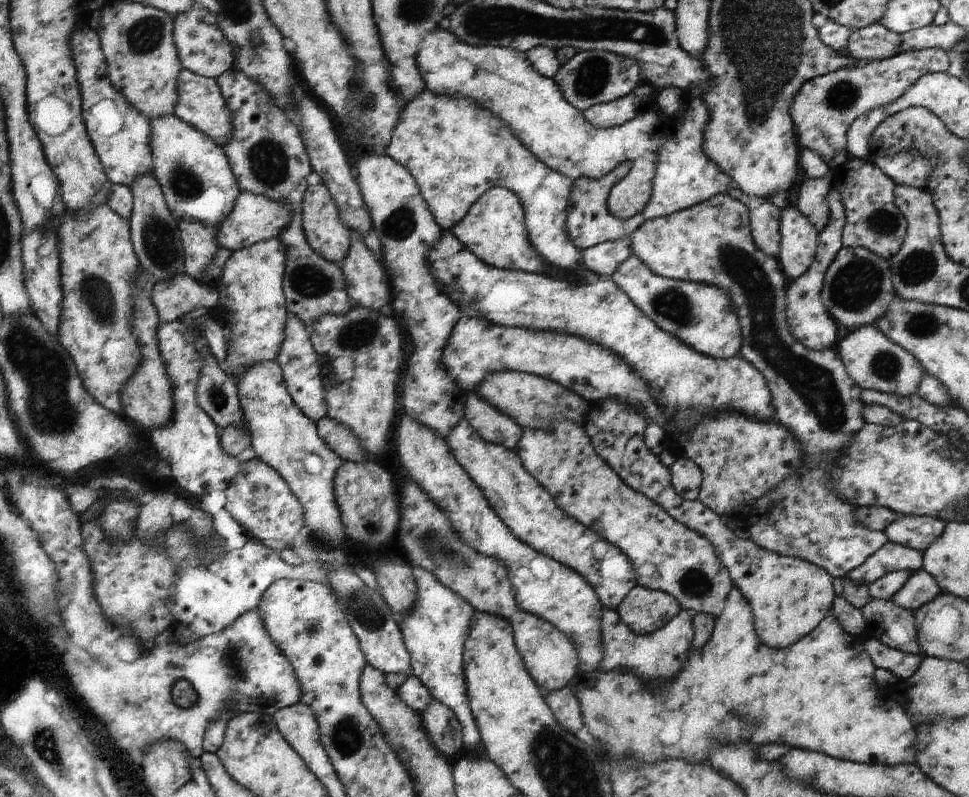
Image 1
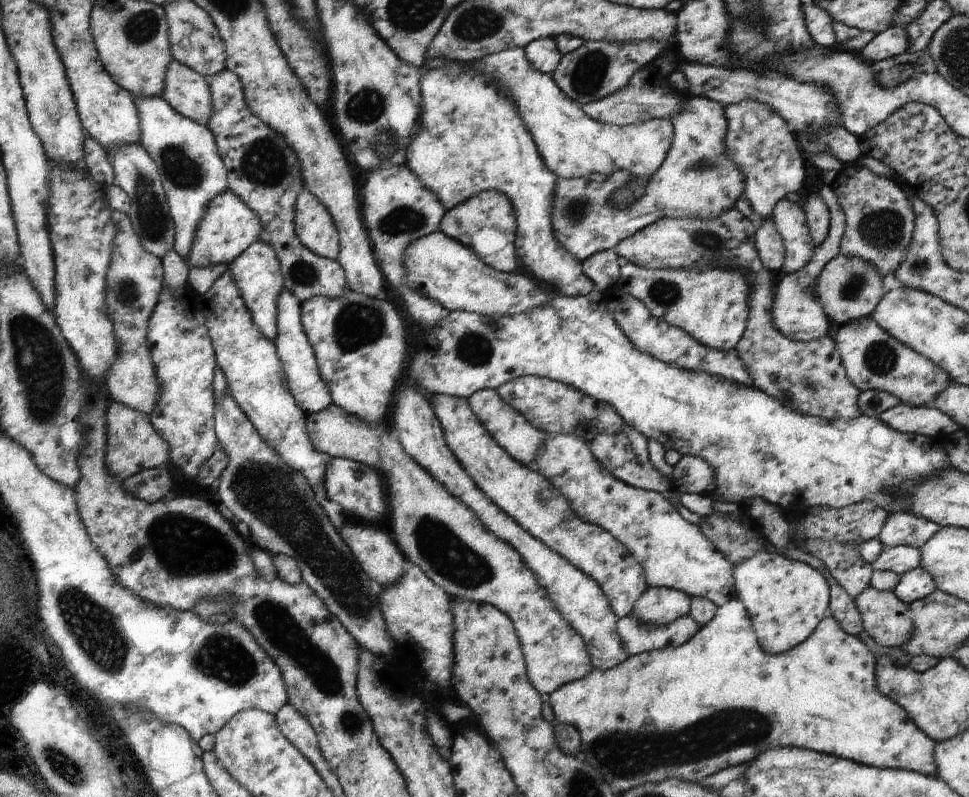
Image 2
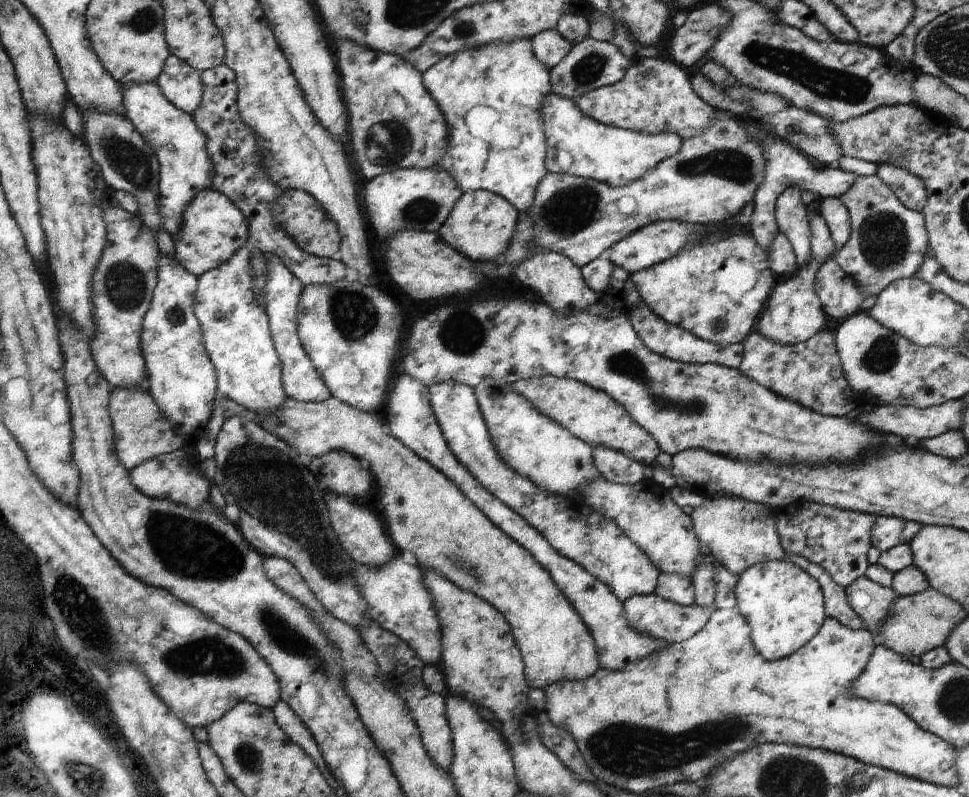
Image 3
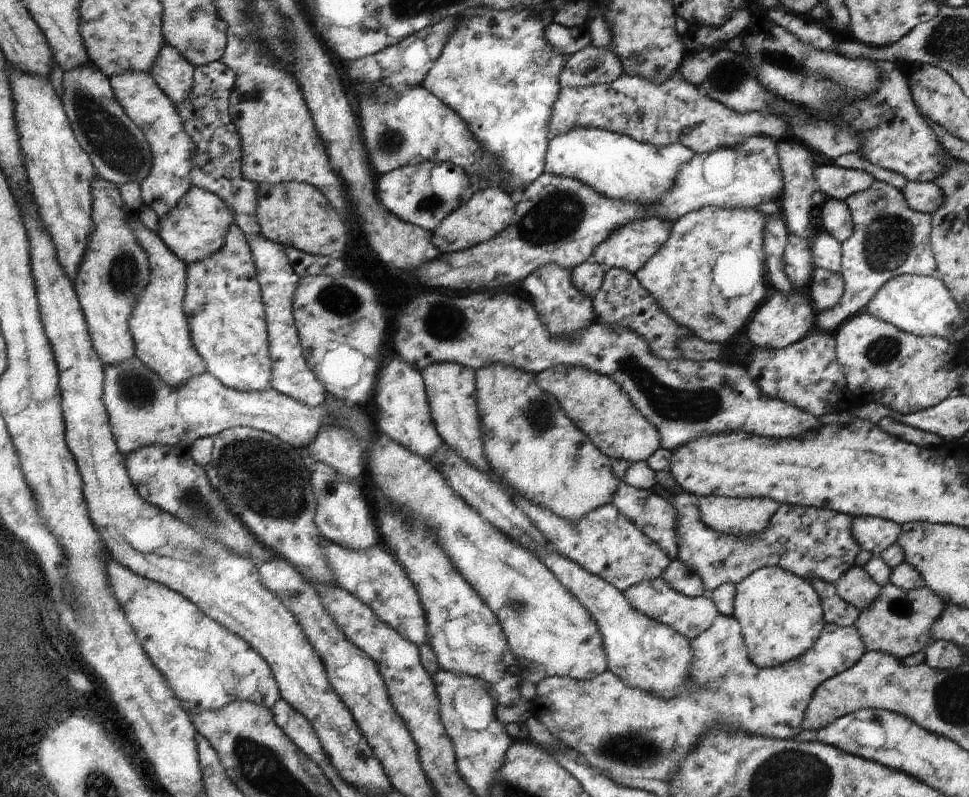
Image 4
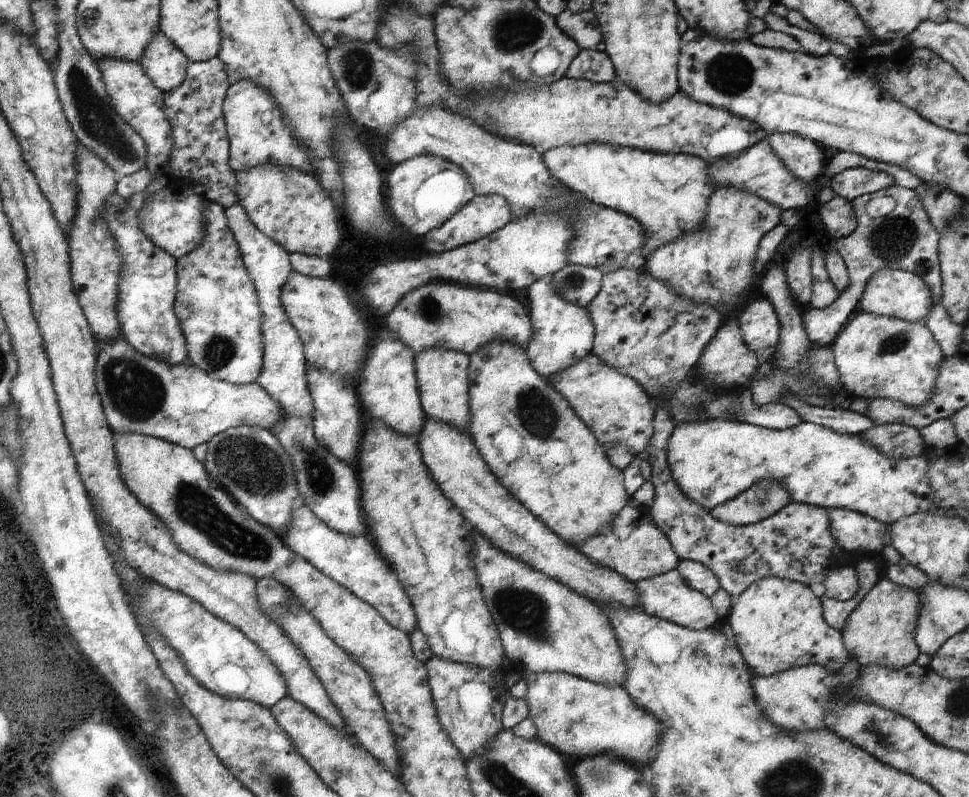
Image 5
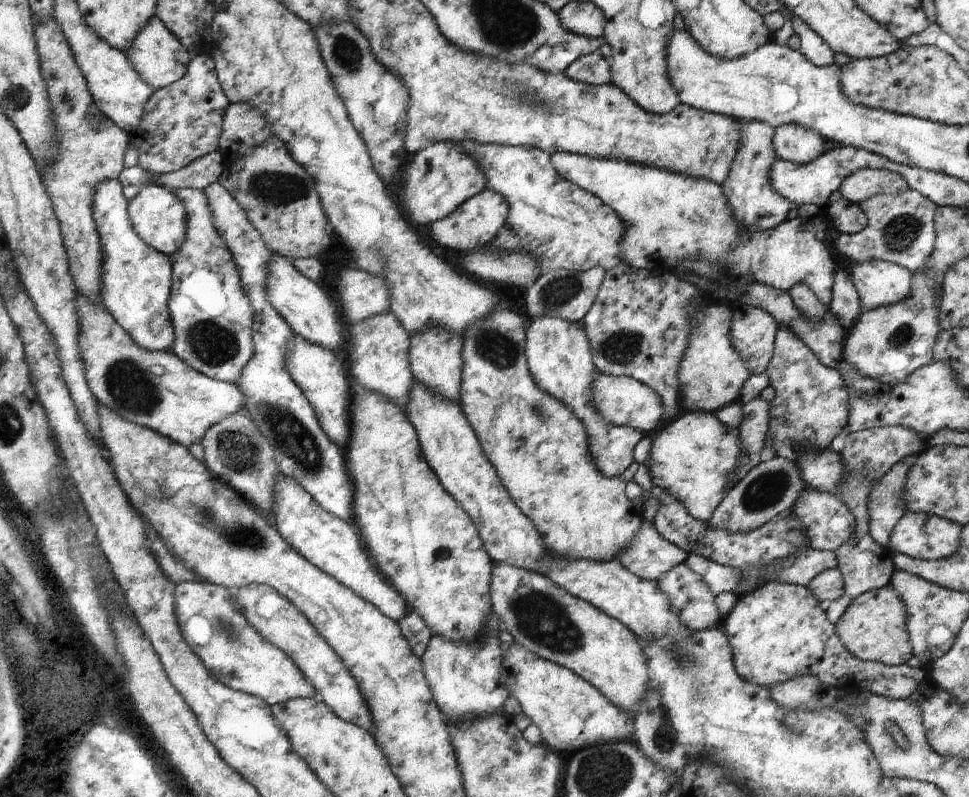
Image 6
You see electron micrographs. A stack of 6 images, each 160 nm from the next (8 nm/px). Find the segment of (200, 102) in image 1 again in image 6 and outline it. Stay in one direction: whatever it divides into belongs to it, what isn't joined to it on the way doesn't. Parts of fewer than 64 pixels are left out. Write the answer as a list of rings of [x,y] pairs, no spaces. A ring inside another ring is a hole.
[[[149,18],[145,22],[145,26],[139,30],[139,34],[131,40],[131,46],[127,48],[124,55],[129,60],[131,68],[143,78],[143,82],[152,88],[157,90],[164,86],[177,82],[180,78],[183,78],[185,74],[188,62],[190,61],[187,50],[181,46],[180,42],[177,42],[177,38],[155,18]]]

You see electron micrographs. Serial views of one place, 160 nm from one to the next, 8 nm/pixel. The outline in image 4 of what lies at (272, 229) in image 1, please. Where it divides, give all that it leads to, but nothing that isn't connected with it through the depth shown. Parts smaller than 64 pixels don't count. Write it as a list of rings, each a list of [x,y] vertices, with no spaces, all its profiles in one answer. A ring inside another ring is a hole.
[[[191,185],[179,202],[163,214],[163,218],[158,217],[156,236],[178,260],[187,265],[215,254],[223,246],[223,236],[233,223],[234,216],[221,198]]]

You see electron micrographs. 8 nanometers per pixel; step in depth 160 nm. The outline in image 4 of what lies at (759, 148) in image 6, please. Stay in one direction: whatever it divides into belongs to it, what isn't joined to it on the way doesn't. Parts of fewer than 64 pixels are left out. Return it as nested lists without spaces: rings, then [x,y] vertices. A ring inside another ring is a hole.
[[[705,206],[695,212],[689,212],[681,216],[677,221],[672,223],[671,232],[667,242],[645,262],[645,265],[638,269],[633,276],[641,288],[655,300],[661,312],[671,318],[671,322],[687,328],[693,337],[697,337],[707,343],[717,343],[729,345],[730,338],[735,334],[743,334],[745,324],[749,322],[751,314],[765,301],[770,294],[768,283],[765,281],[764,252],[763,252],[763,228],[765,228],[764,216],[757,210],[749,208],[715,208],[715,206]],[[737,248],[749,250],[751,256],[757,258],[759,264],[759,280],[753,284],[749,294],[725,298],[719,288],[715,286],[711,274],[713,274],[713,262],[721,256],[721,252],[729,252],[735,256]]]

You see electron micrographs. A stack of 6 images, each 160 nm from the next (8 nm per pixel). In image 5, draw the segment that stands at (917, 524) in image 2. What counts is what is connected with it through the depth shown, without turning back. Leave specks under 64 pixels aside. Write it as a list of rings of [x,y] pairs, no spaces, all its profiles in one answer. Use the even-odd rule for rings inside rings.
[[[826,508],[825,512],[831,538],[835,538],[835,544],[846,554],[879,554],[880,550],[885,548],[885,538],[889,539],[887,525],[843,508]]]

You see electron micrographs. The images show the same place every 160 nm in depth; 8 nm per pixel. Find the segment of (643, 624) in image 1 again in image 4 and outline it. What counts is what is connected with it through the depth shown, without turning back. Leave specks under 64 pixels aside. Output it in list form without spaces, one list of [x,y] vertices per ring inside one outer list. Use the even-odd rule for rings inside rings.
[[[671,561],[667,568],[663,570],[661,580],[667,582],[667,586],[671,590],[675,590],[675,592],[683,594],[683,596],[689,598],[709,596],[709,593],[703,590],[701,580],[680,561]]]

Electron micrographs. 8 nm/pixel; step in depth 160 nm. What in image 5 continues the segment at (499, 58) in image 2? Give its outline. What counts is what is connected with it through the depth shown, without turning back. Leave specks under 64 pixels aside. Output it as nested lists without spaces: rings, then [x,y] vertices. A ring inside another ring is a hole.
[[[609,144],[559,146],[543,152],[549,176],[588,201],[627,214],[643,228],[643,257],[675,240],[681,233],[697,232],[703,224],[707,198],[714,188],[705,174],[706,163],[689,154],[660,154]]]

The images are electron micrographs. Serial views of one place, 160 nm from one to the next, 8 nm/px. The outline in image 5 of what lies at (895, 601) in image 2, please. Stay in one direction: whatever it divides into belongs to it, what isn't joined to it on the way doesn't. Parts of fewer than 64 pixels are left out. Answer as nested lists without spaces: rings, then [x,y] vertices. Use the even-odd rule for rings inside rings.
[[[848,564],[843,567],[829,570],[827,576],[823,578],[824,596],[835,601],[847,601],[855,598],[858,590],[857,573],[853,565]]]

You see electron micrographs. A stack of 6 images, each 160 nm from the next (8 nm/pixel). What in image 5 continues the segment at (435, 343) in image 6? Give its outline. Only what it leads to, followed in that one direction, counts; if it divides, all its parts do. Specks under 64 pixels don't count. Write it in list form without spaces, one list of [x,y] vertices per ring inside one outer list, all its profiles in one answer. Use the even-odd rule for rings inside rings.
[[[427,348],[414,354],[413,365],[424,416],[449,424],[463,434],[469,434],[469,380],[466,372],[468,356],[441,348]]]

